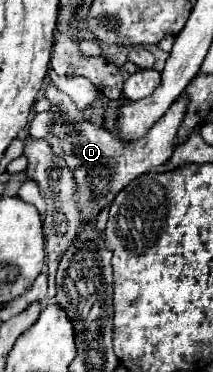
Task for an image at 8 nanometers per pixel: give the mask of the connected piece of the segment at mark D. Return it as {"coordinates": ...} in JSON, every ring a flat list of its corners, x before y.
{"coordinates":[[53,84,45,90,45,96,51,100,53,108,43,114,35,114,35,118,29,124,29,134,31,138,37,140,47,140,57,156,63,156,67,166,73,170,75,180,77,180,77,200,81,208,81,220,87,222,91,220,101,208,109,206,111,200,117,196,117,192,127,186,133,178,141,176,143,172,149,172,153,168,163,166,169,156,173,154,173,144,179,132,179,126,183,122,183,116,187,112,189,98,187,94,181,94,179,100,173,102,169,112,159,120,145,138,125,144,119,142,115,136,111,136,105,128,95,128,89,122,85,122,83,114,75,108,75,104,59,92]]}

